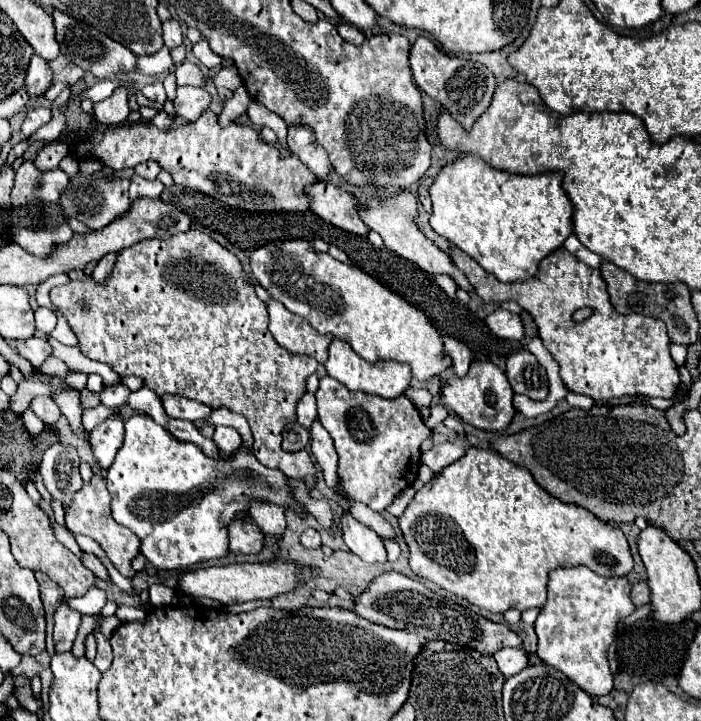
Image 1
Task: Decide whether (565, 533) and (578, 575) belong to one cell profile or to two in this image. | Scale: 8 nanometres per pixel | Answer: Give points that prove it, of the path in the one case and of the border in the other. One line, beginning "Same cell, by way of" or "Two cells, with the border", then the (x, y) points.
Two cells, with the border (540, 609), (547, 603), (549, 574), (553, 570), (581, 565), (590, 568), (592, 571), (595, 571), (597, 574), (600, 574), (604, 577), (629, 577)

